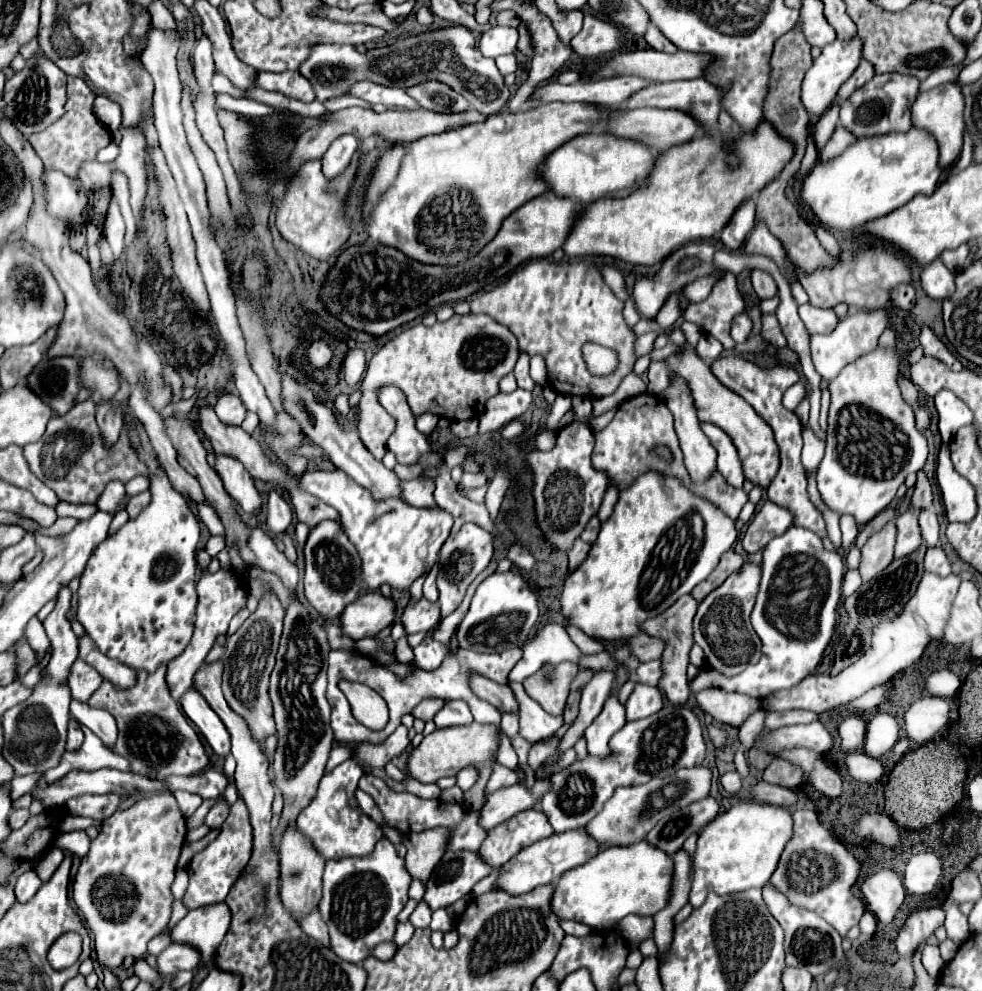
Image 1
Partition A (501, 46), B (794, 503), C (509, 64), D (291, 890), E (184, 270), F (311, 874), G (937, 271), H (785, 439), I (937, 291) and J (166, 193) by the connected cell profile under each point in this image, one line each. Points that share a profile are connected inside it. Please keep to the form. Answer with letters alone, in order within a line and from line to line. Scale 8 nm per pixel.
A
B H
C
D F
E J
G I

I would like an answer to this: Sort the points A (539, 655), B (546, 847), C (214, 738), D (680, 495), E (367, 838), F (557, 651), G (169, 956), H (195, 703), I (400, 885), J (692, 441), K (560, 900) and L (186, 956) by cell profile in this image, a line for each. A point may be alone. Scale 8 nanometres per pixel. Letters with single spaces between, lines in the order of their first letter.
A F
B
C H
D
E
G L
I
J
K

